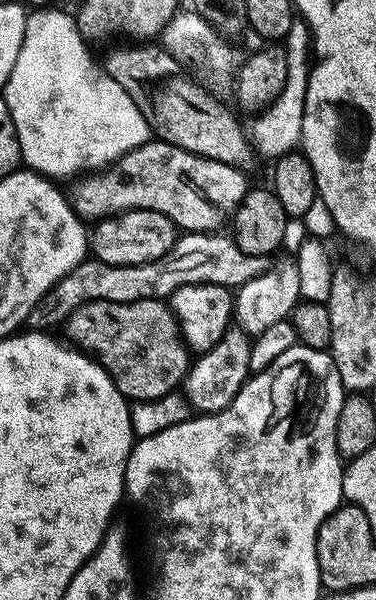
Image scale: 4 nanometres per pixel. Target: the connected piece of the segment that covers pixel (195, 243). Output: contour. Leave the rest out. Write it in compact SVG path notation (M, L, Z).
M186 232L175 237L174 246L160 260L152 260L148 264L135 266L113 266L104 264L99 258L87 257L68 276L64 276L49 290L32 308L28 322L35 331L46 332L50 326L61 327L80 308L89 302L135 302L149 298L169 299L176 288L184 288L188 284L211 282L217 286L237 288L248 284L256 276L270 269L269 257L261 258L244 252L233 237L222 232Z

